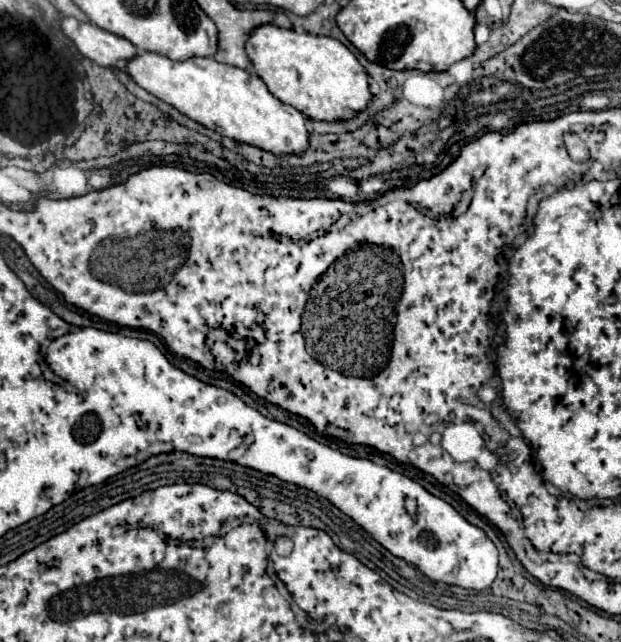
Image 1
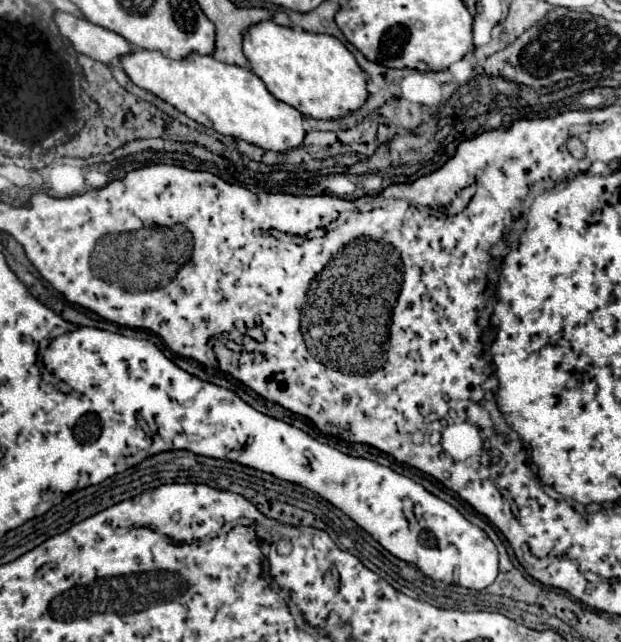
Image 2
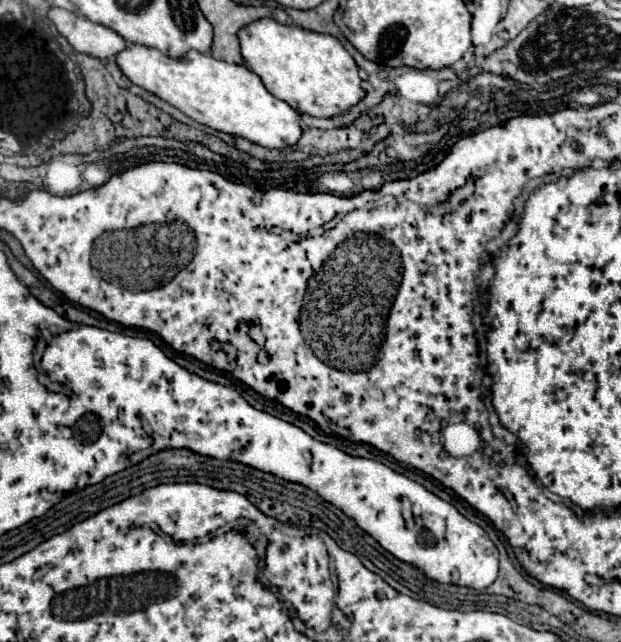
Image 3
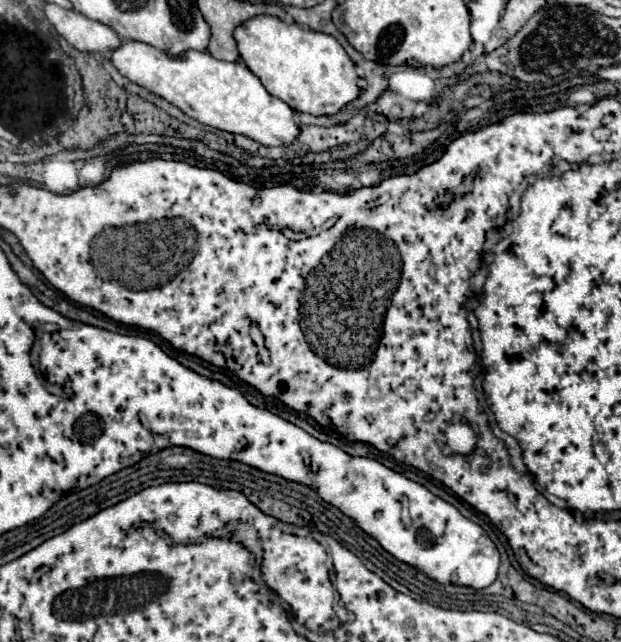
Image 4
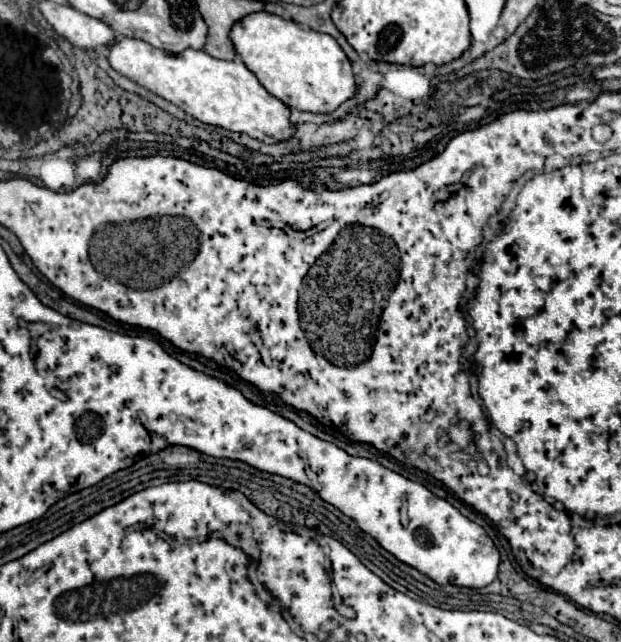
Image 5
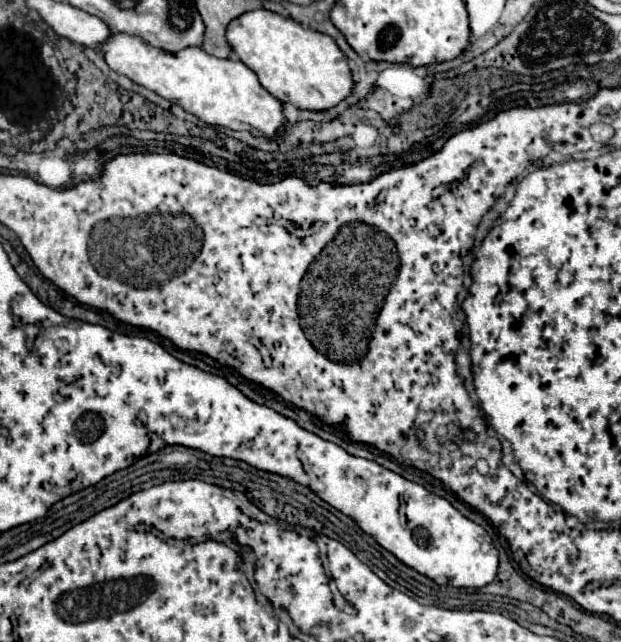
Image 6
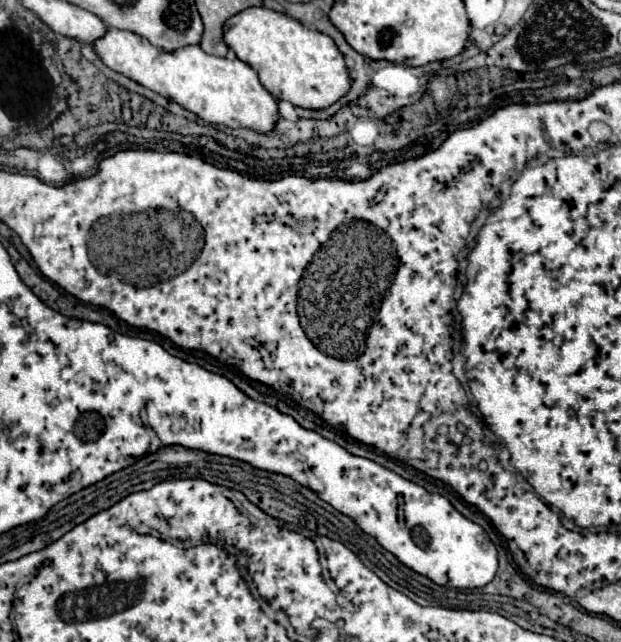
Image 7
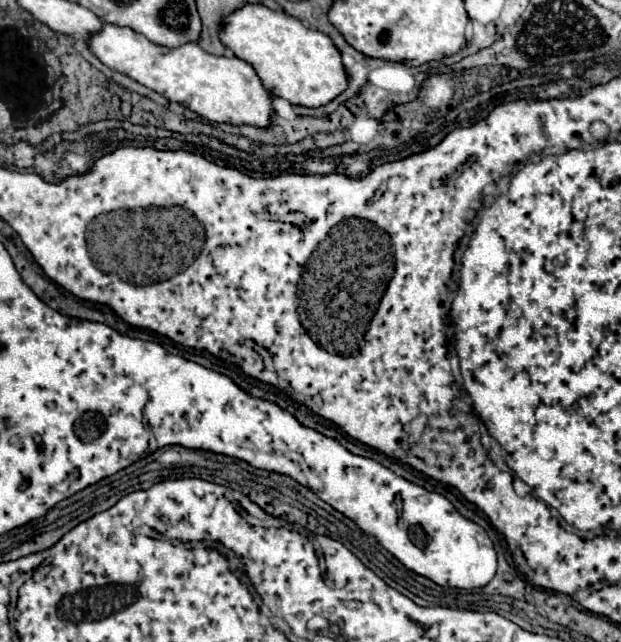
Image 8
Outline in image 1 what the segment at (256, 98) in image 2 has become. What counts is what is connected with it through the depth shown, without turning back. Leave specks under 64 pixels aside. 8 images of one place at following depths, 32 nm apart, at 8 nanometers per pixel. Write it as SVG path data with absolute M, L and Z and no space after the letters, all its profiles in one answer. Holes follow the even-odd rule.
M144 52L126 64L126 72L134 82L186 114L194 122L232 138L242 144L256 146L260 150L280 154L304 154L310 148L306 116L290 104L278 100L260 76L216 62L214 58L190 58L184 62L168 60L166 56Z

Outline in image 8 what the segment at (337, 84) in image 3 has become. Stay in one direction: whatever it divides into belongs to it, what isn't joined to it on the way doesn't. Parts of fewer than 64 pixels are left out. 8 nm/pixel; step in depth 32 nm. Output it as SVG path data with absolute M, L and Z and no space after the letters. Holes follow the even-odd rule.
M246 4L240 12L226 16L220 40L240 60L248 62L256 70L266 90L290 104L306 108L326 106L348 88L342 56L334 42L326 34L304 26L286 12L270 10L262 4Z

